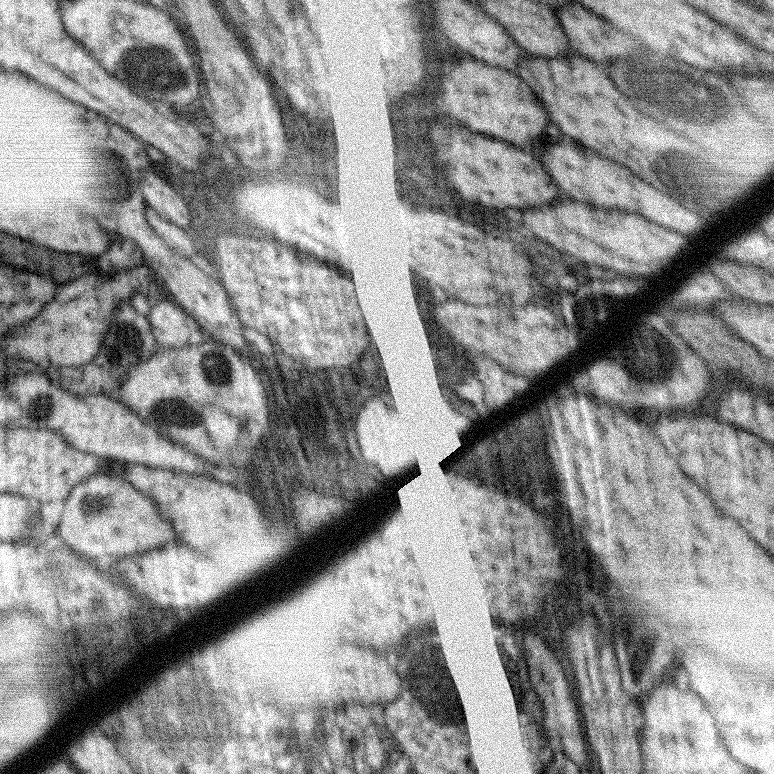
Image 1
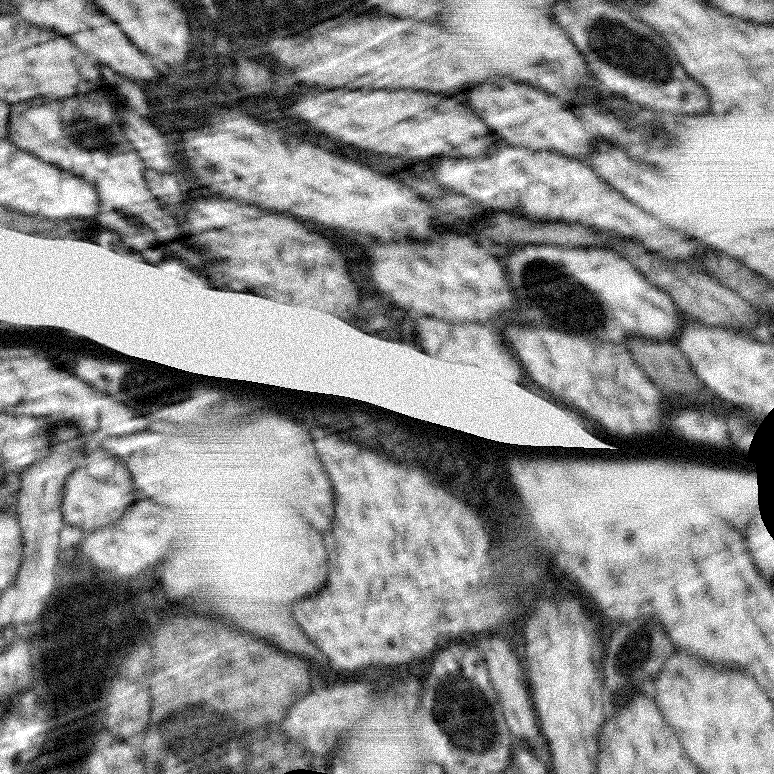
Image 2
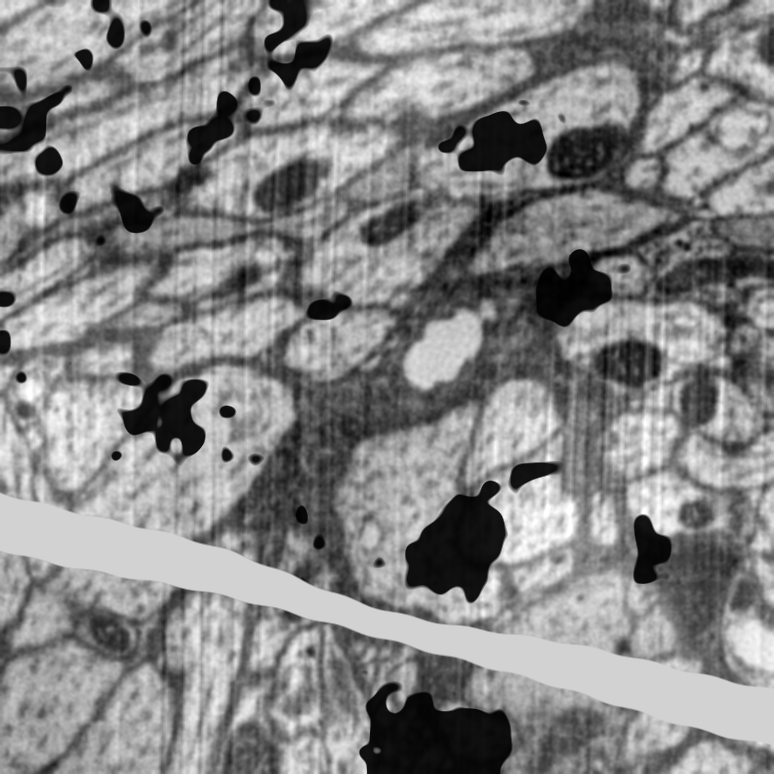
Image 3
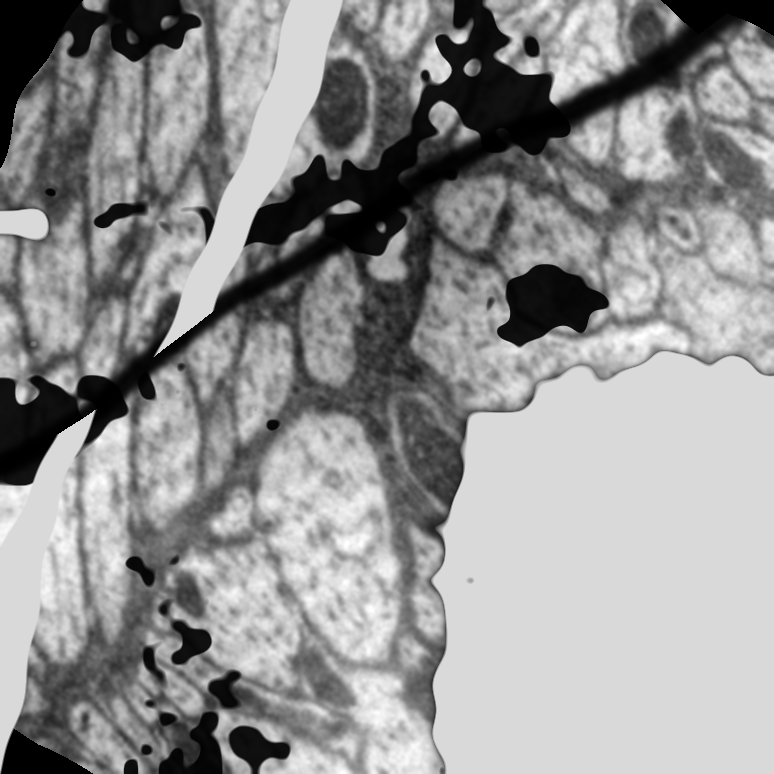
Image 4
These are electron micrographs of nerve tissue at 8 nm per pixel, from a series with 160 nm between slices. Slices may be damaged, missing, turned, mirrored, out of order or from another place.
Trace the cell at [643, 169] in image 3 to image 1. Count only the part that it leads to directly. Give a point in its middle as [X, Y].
[176, 240]

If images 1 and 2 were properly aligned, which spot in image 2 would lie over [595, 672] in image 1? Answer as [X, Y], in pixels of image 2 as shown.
[573, 712]

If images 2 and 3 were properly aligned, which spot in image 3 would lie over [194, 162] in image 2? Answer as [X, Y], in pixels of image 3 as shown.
[588, 153]

